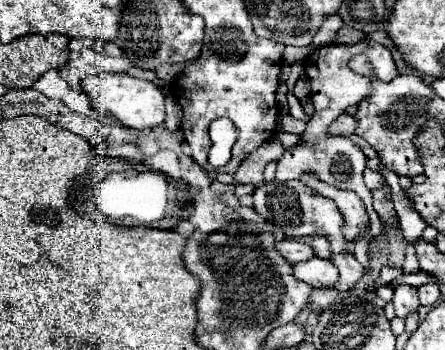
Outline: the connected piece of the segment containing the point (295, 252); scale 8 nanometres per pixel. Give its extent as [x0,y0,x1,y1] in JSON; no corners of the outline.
[276,239,314,265]

